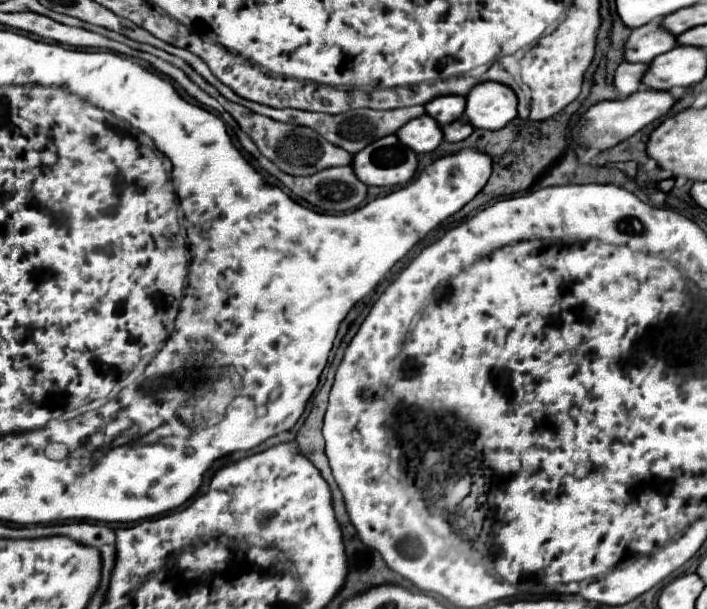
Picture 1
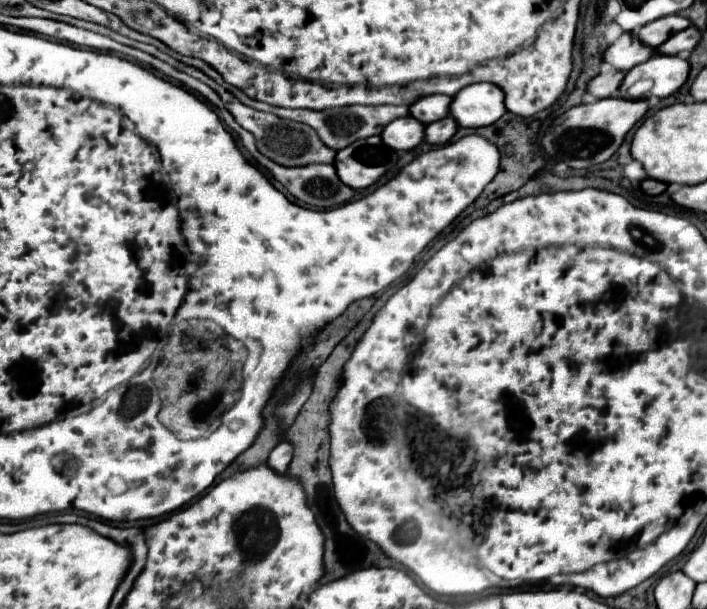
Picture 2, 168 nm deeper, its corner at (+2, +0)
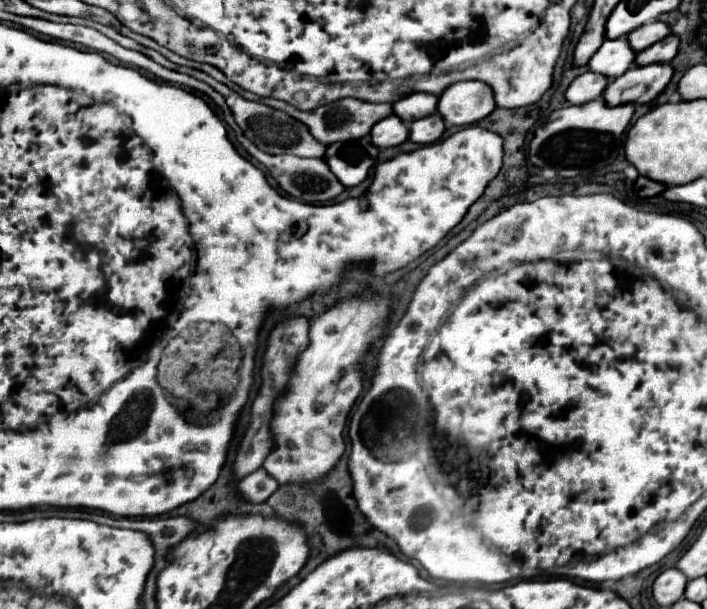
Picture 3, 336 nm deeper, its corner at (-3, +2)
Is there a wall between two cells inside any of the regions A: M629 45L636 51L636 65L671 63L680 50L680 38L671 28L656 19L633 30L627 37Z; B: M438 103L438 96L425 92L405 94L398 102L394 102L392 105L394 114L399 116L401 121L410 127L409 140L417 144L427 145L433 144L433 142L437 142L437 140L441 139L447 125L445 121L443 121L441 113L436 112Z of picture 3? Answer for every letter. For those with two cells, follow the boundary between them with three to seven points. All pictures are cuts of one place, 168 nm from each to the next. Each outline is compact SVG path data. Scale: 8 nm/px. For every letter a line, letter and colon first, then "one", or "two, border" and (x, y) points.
A: two, border (671, 33), (653, 43), (636, 53)
B: two, border (436, 112), (414, 120), (408, 125)

